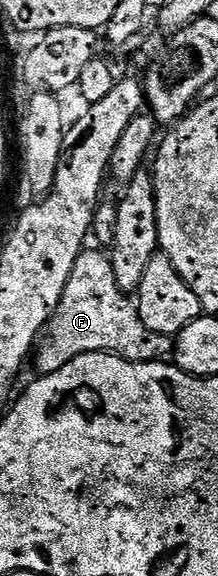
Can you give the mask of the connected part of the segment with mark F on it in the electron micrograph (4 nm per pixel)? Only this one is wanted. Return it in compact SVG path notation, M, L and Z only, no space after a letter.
M130 297L125 300L125 308L109 308L109 310L103 306L99 298L61 298L45 332L33 354L37 370L35 372L42 377L61 371L71 360L85 354L111 353L129 362L154 362L168 359L175 350L175 340L172 335L152 333L146 328L138 314L136 303Z

